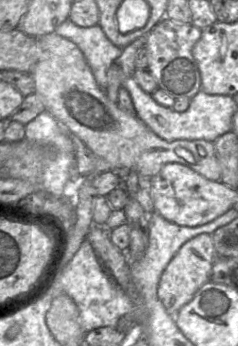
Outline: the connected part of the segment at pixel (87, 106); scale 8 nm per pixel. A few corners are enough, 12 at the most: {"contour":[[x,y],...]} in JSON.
{"contour":[[37,37],[46,111],[95,174],[179,163],[220,181],[213,142],[166,141],[108,98],[75,43]]}

